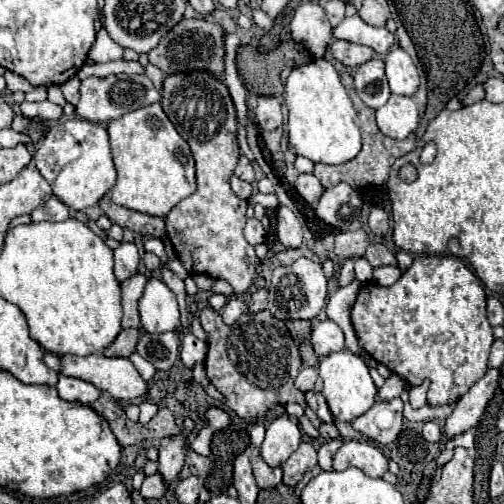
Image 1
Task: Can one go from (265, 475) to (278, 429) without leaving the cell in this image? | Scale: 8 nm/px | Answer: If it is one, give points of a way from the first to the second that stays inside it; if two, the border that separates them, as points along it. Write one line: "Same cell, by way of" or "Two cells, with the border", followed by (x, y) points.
Two cells, with the border (257, 450), (259, 454), (262, 456), (262, 459), (264, 459), (264, 461), (268, 465), (270, 465), (270, 467), (276, 468), (281, 466)

